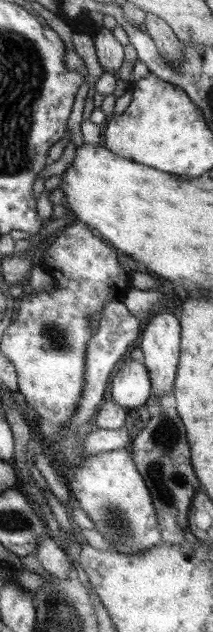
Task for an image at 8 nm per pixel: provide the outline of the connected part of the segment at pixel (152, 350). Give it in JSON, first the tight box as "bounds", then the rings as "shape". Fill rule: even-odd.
{"bounds":[140,304,180,397],"shape":[[[166,304],[146,324],[140,349],[144,354],[144,364],[149,369],[154,394],[160,397],[170,395],[180,355],[180,321]]]}

